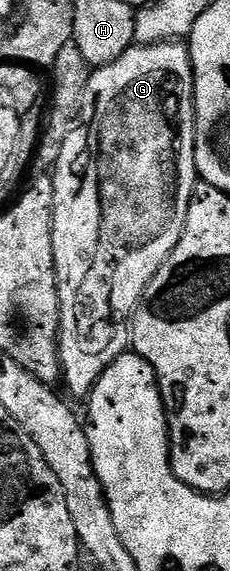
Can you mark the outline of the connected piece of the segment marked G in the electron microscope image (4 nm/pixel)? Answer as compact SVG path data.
M183 41L169 43L145 43L133 45L117 61L104 67L92 70L89 81L85 85L83 108L79 110L79 118L75 128L65 137L65 145L61 149L59 159L53 168L55 192L53 201L53 257L55 272L59 278L59 365L61 368L62 386L67 386L66 394L72 400L86 400L95 388L95 382L103 375L103 370L124 354L129 347L129 324L135 307L141 301L149 281L161 269L161 265L169 257L171 250L183 232L185 217L189 213L189 201L197 182L195 169L195 74L191 64L191 52Z

